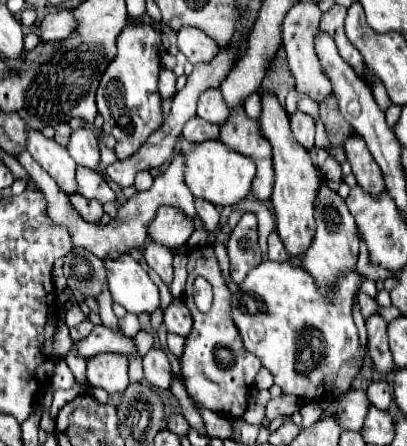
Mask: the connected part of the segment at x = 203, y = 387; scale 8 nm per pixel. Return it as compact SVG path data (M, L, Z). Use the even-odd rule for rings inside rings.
M207 255L197 259L187 277L187 287L185 287L185 305L193 315L193 331L185 341L185 351L181 357L181 373L185 379L187 393L195 399L195 403L223 417L237 419L247 409L247 393L253 387L257 371L261 369L261 359L257 355L251 355L251 351L243 347L243 341L239 339L239 331L235 331L235 325L231 323L231 315L227 315L229 303L231 303L231 291L225 287L217 257ZM199 275L203 275L213 287L213 307L209 313L201 313L193 303L191 287L195 277Z

